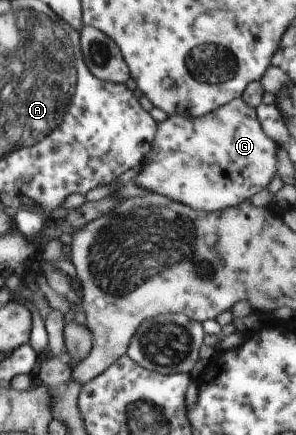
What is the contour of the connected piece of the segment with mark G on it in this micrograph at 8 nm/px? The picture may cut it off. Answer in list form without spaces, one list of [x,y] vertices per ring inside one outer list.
[[[238,97],[202,117],[168,115],[159,123],[155,139],[152,139],[151,151],[148,151],[144,165],[138,167],[139,171],[132,180],[136,187],[148,191],[148,194],[167,197],[194,211],[212,213],[227,210],[238,206],[240,201],[246,201],[268,185],[276,171],[274,151],[274,143],[262,131],[256,119],[255,108],[248,107],[248,103]]]

